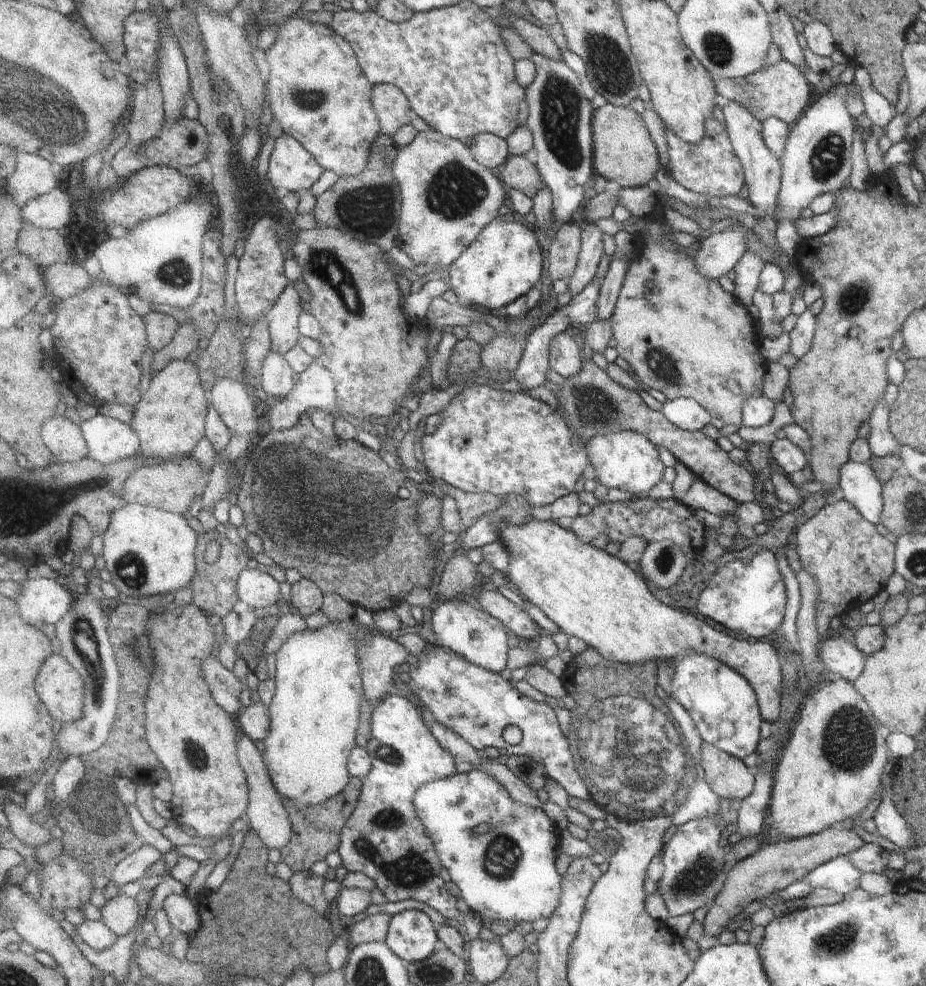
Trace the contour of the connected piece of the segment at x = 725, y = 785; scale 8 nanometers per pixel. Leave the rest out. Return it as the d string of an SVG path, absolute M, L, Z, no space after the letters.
M707 742L700 743L701 766L705 781L719 798L749 797L756 788L756 776L742 759Z

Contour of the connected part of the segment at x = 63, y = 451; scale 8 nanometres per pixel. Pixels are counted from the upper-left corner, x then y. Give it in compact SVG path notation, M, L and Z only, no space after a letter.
M54 416L46 422L46 444L62 463L75 463L89 456L89 442L81 426L74 424L70 418Z

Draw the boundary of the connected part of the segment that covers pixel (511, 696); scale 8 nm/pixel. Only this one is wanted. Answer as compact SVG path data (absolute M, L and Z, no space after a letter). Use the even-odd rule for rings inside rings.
M434 644L429 653L424 653L420 656L420 664L411 672L412 680L408 683L414 694L417 694L420 699L425 702L427 707L435 712L438 720L441 720L447 727L459 732L474 748L484 753L486 748L497 747L500 750L508 750L511 755L520 755L525 757L535 758L539 763L546 767L547 775L558 783L560 783L571 797L578 797L584 800L593 799L590 792L588 781L580 773L580 768L577 766L576 752L572 750L570 738L564 736L560 720L558 720L557 709L552 708L544 702L538 702L528 696L520 693L516 689L514 682L506 680L494 671L487 668L475 665L470 662L465 656L458 654L452 649L440 647ZM514 724L524 732L524 739L519 745L512 745L506 742L504 732L506 728Z

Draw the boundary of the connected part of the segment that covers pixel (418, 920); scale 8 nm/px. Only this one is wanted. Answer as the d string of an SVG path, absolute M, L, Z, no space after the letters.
M406 909L393 916L387 943L408 963L422 962L442 947L434 920L417 909Z

